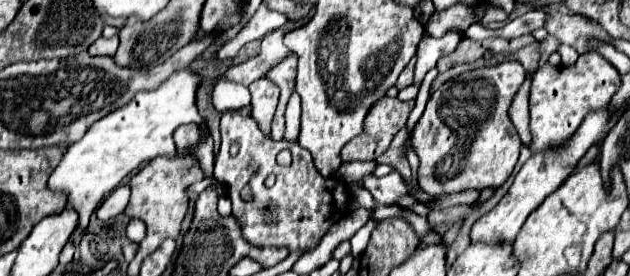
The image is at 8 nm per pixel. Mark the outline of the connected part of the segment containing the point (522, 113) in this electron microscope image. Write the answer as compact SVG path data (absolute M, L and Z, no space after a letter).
M526 77L522 83L522 89L518 89L518 95L514 95L514 103L510 105L510 119L516 125L520 139L526 147L530 147L532 139L530 139L530 129L528 129L528 119L530 119L530 111L528 111L528 93L530 93L530 83L532 77Z

